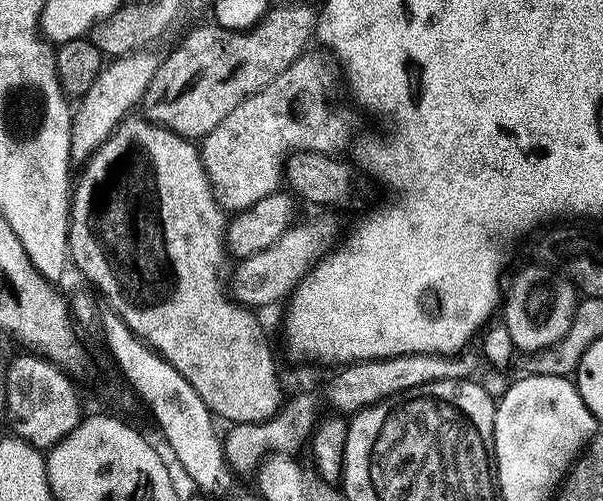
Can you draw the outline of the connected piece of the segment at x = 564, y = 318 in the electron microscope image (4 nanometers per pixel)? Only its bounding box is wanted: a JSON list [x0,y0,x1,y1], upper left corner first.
[502,266,578,353]

